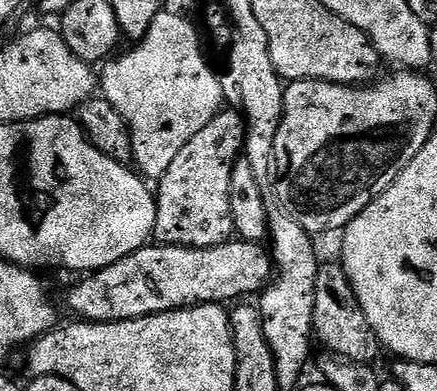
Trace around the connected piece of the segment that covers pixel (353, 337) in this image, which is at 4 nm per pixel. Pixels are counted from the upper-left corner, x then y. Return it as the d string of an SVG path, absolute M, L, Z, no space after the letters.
M320 262L317 273L317 289L313 297L313 335L324 343L326 350L332 355L340 355L354 363L374 364L381 352L381 344L377 333L369 325L369 317L361 309L357 297L353 293L353 285L345 273L342 262Z

